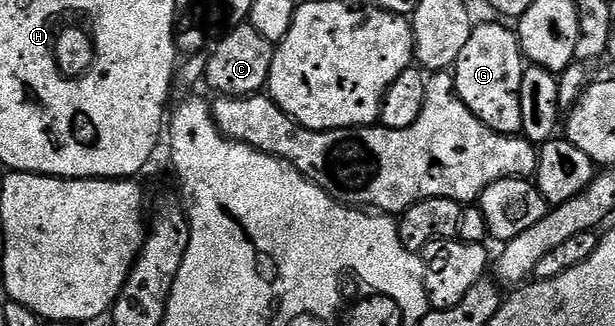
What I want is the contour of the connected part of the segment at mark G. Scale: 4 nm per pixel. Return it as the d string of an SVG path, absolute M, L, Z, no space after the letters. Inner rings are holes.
M488 22L485 26L477 25L473 29L454 67L456 91L466 108L470 108L470 112L474 112L474 116L478 116L486 128L499 134L519 135L522 131L520 89L526 62L519 54L520 39L517 31Z

